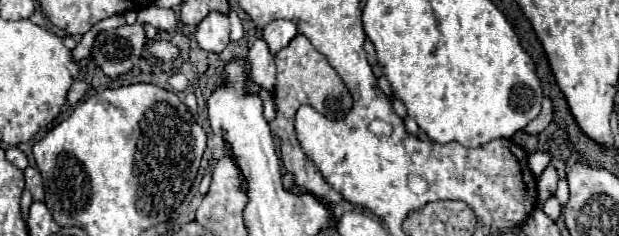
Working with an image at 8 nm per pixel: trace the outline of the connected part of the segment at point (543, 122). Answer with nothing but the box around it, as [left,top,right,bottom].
[524,98,554,134]

